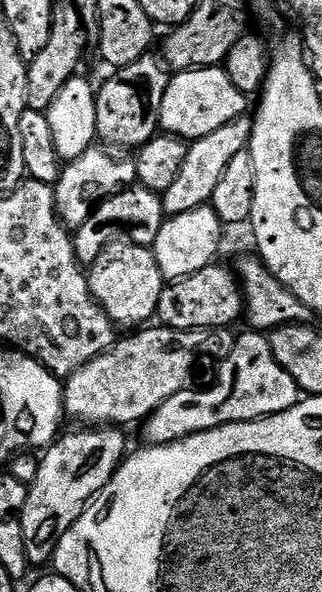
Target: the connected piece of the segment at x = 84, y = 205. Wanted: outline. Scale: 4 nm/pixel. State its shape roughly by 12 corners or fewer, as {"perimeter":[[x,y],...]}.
{"perimeter":[[92,146],[54,185],[55,209],[77,230],[103,201],[136,187],[134,159]]}

